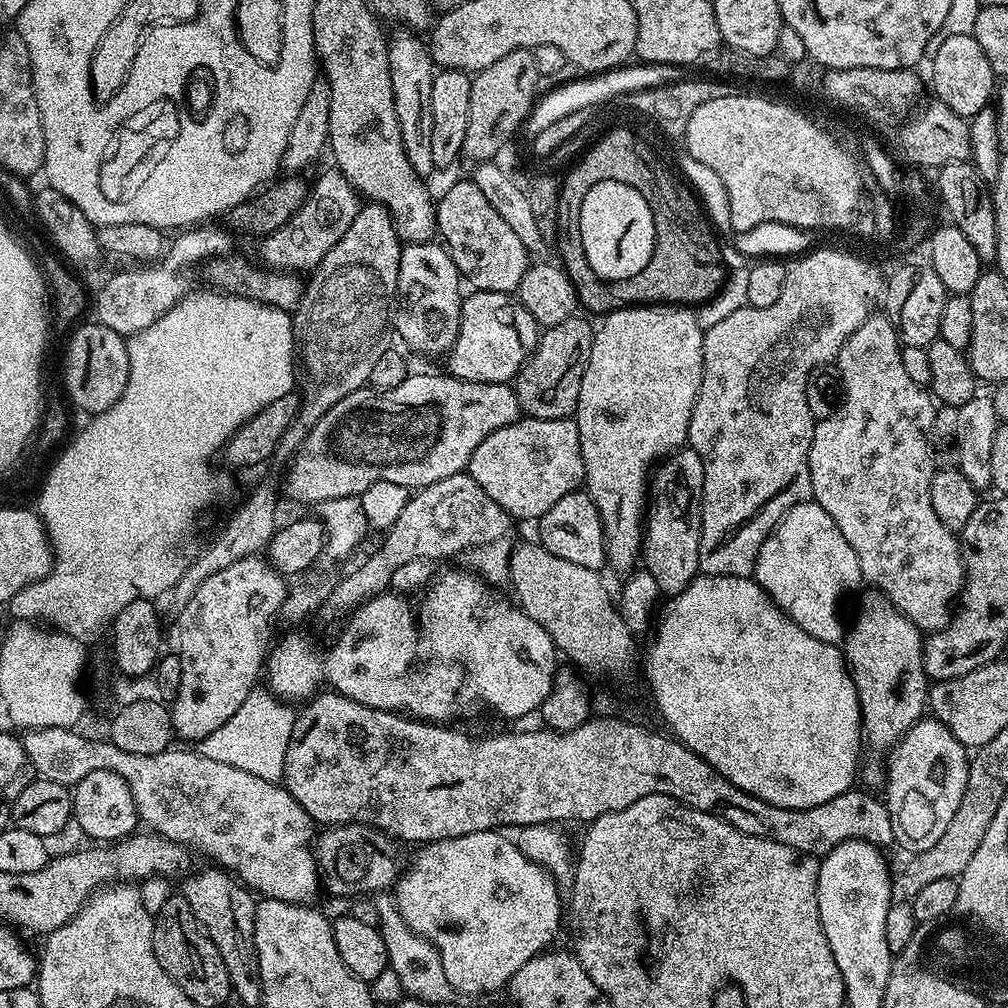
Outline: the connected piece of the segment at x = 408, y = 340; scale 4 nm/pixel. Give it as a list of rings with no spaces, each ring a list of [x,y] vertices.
[[[436,242],[404,244],[401,247],[394,332],[404,339],[405,349],[413,348],[424,356],[443,357],[452,348],[460,329],[460,284],[461,274],[454,266],[447,247]]]

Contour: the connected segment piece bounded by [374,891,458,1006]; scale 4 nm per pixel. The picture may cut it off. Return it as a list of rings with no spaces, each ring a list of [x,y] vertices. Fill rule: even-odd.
[[[382,891],[375,893],[374,903],[378,910],[378,927],[382,934],[382,942],[386,942],[388,966],[390,971],[398,974],[398,982],[402,982],[405,997],[430,1002],[434,1006],[452,1004],[458,1000],[454,986],[446,982],[446,973],[442,971],[442,958],[438,958],[438,950],[406,924],[395,899],[387,891]]]

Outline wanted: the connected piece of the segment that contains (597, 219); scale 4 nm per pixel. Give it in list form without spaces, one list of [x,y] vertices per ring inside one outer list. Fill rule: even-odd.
[[[607,180],[598,182],[586,190],[586,198],[582,198],[580,207],[580,229],[582,230],[582,250],[586,254],[586,262],[604,280],[625,280],[637,276],[650,262],[656,245],[658,231],[658,216],[652,213],[648,200],[641,189],[634,184]]]

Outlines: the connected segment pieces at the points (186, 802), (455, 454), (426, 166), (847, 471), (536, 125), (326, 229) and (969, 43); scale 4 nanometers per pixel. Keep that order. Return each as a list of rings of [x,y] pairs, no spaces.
[[[29,728],[23,733],[22,739],[26,748],[26,754],[30,758],[30,766],[34,766],[36,776],[41,780],[49,780],[50,782],[58,782],[74,786],[78,782],[82,782],[82,778],[86,778],[86,774],[90,774],[94,770],[110,770],[114,774],[118,774],[118,778],[122,778],[122,782],[126,782],[126,786],[130,786],[130,794],[134,798],[134,806],[136,807],[137,817],[142,821],[145,829],[151,830],[153,833],[159,834],[173,840],[179,844],[183,844],[189,850],[202,852],[209,856],[209,861],[215,862],[219,867],[227,870],[231,875],[235,876],[245,888],[253,893],[259,894],[261,897],[270,900],[281,900],[287,904],[306,904],[311,905],[316,895],[321,895],[322,881],[320,878],[320,869],[316,866],[316,853],[313,848],[314,837],[317,835],[318,828],[314,821],[310,818],[310,814],[306,814],[306,810],[302,810],[300,803],[289,794],[288,789],[279,783],[263,780],[254,774],[246,774],[246,770],[238,770],[238,766],[226,766],[226,762],[214,762],[210,758],[201,756],[199,751],[192,750],[187,752],[184,748],[169,747],[167,752],[159,752],[158,754],[150,754],[143,756],[142,754],[130,754],[126,750],[118,750],[118,746],[114,746],[107,739],[91,740],[88,736],[83,736],[80,730],[70,728]]]
[[[410,374],[402,386],[394,386],[394,390],[377,392],[365,386],[342,398],[342,402],[326,410],[324,417],[308,431],[308,437],[295,449],[286,468],[288,481],[283,481],[283,495],[300,504],[318,506],[334,498],[359,497],[374,482],[385,480],[415,490],[442,482],[442,478],[450,478],[450,474],[465,471],[472,452],[478,450],[482,441],[490,438],[494,430],[502,430],[502,426],[510,426],[521,419],[520,403],[511,383],[470,382],[451,374],[443,375]]]
[[[396,30],[388,36],[390,86],[394,90],[394,114],[398,114],[398,130],[402,130],[406,158],[410,158],[410,166],[414,166],[418,175],[428,178],[437,171],[430,139],[430,126],[434,123],[430,118],[430,93],[436,72],[427,43],[416,36],[419,35],[412,30]]]
[[[883,314],[868,316],[866,322],[862,322],[862,326],[858,326],[846,338],[842,350],[836,355],[834,361],[842,374],[844,404],[840,411],[830,418],[816,421],[814,438],[810,442],[808,461],[810,462],[810,482],[812,483],[811,499],[820,504],[822,510],[826,510],[826,514],[830,514],[830,518],[834,518],[834,526],[838,526],[838,530],[842,530],[842,538],[846,538],[846,542],[850,542],[850,546],[854,546],[854,554],[858,554],[858,566],[863,583],[884,595],[903,616],[910,618],[910,622],[914,622],[914,626],[919,628],[921,633],[931,634],[942,631],[952,619],[954,605],[964,586],[964,558],[960,555],[957,533],[946,530],[946,526],[942,526],[942,522],[939,521],[938,514],[934,514],[934,506],[930,506],[930,482],[934,471],[934,461],[928,450],[928,431],[934,422],[937,405],[934,403],[933,397],[921,385],[915,384],[906,374],[906,369],[902,366],[901,347],[894,326]]]
[[[626,64],[614,68],[608,72],[601,72],[589,76],[582,76],[562,84],[557,88],[549,89],[533,105],[526,121],[526,128],[529,128],[531,135],[536,135],[546,130],[549,125],[557,120],[572,114],[572,112],[586,112],[588,108],[598,106],[604,102],[614,99],[616,96],[623,97],[632,92],[640,92],[642,89],[660,88],[662,85],[676,83],[683,79],[684,72],[679,65],[674,64]]]
[[[329,166],[316,184],[311,185],[307,200],[297,212],[287,220],[281,228],[263,237],[260,256],[265,265],[273,270],[283,270],[297,274],[307,273],[316,268],[334,246],[338,246],[338,238],[346,234],[350,222],[360,213],[362,197],[350,182],[340,173],[340,169]]]
[[[954,34],[954,38],[946,38],[946,42],[942,42],[938,54],[934,54],[930,68],[932,68],[930,88],[936,91],[933,92],[935,99],[941,100],[946,106],[950,106],[950,110],[954,110],[954,114],[970,118],[974,114],[978,114],[978,110],[989,107],[993,103],[994,93],[998,88],[998,77],[994,74],[994,70],[990,70],[990,61],[986,59],[986,53],[983,52],[982,46],[978,46],[974,37],[966,34]]]

